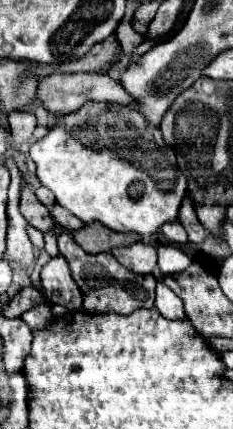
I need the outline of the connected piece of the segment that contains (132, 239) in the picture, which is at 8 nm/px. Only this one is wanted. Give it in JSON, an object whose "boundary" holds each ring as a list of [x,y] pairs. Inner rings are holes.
{"boundary":[[[95,221],[91,225],[85,225],[81,231],[75,231],[73,239],[87,253],[103,253],[103,251],[111,251],[113,247],[137,243],[143,239],[143,235],[139,235],[139,233],[113,233],[111,229],[105,229],[105,225]],[[105,231],[107,231],[107,235],[105,235]]]}

